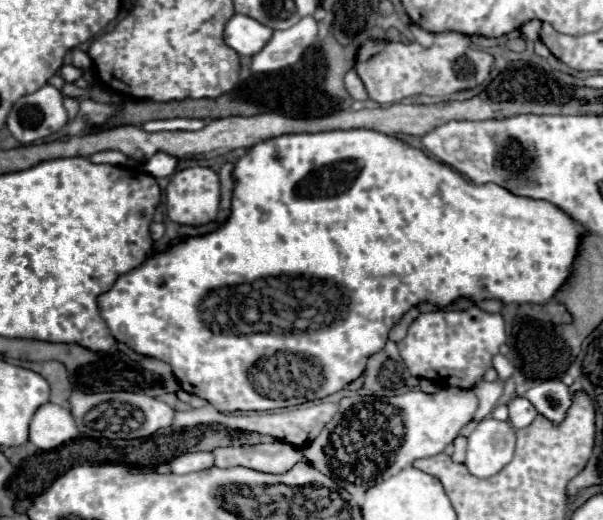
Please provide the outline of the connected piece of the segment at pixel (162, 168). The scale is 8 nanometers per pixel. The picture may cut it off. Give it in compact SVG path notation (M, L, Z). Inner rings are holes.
M157 152L151 160L145 162L145 172L149 172L155 178L165 178L165 176L171 176L177 170L179 162L181 160L177 156L171 156L171 154L165 154L165 152Z

